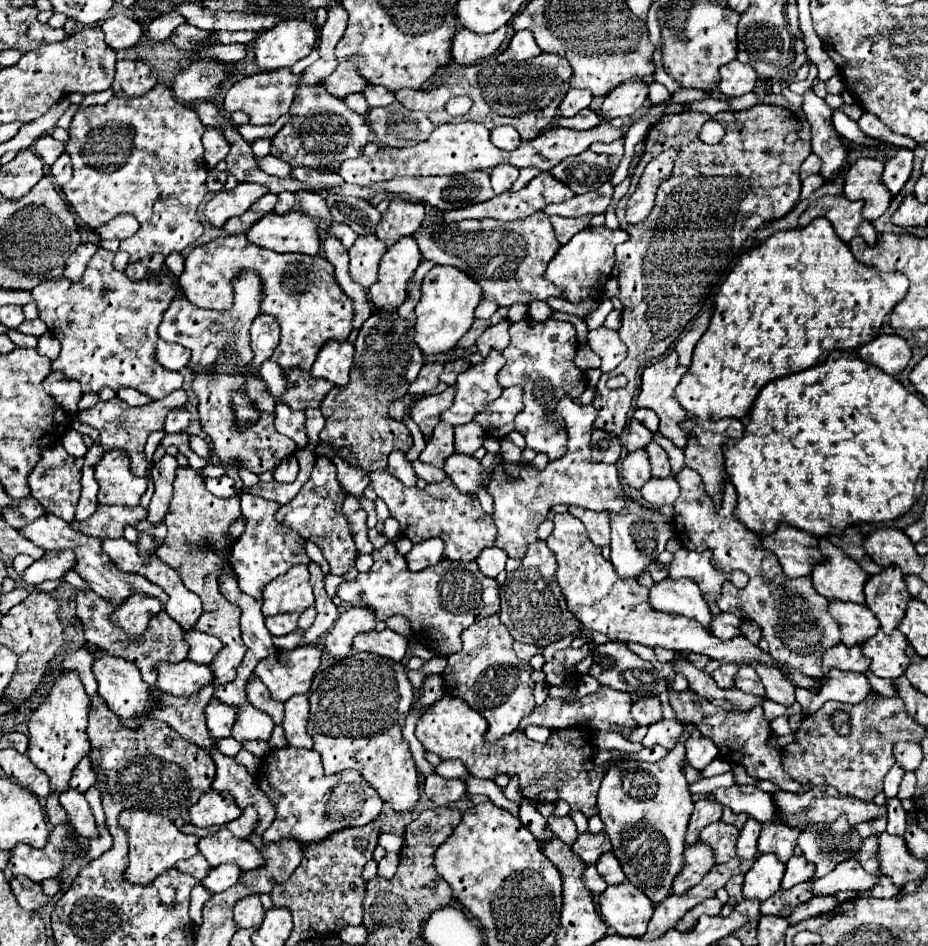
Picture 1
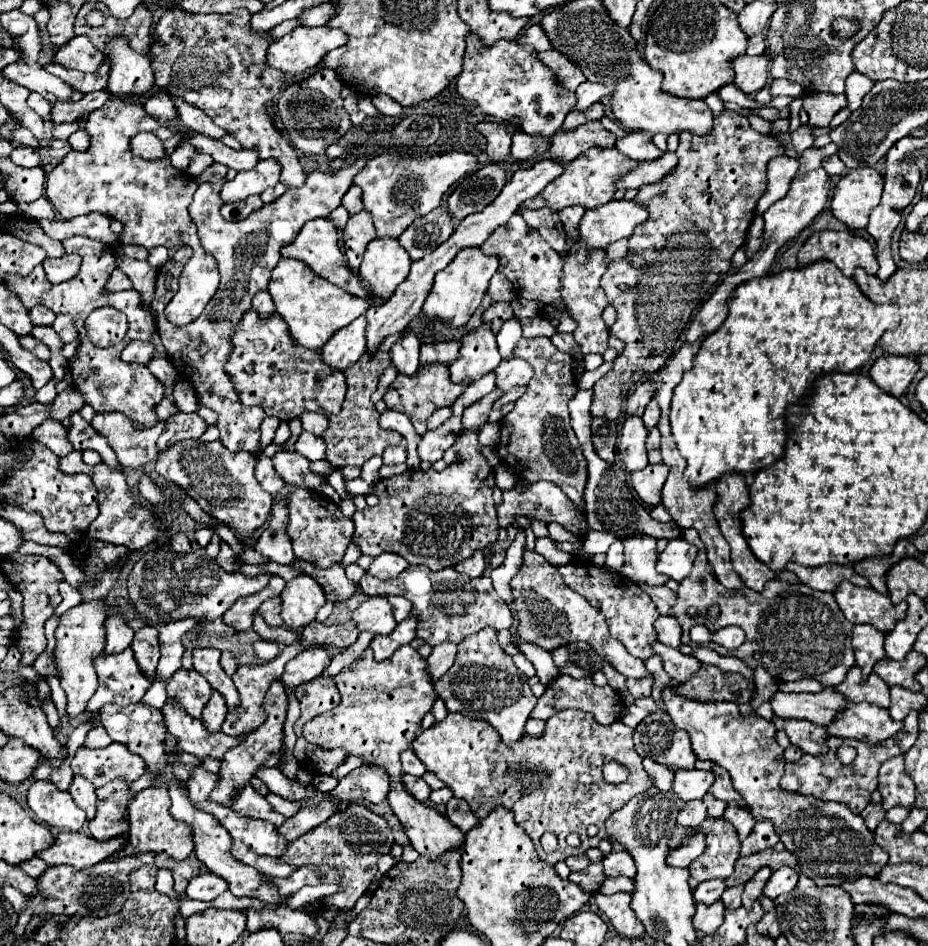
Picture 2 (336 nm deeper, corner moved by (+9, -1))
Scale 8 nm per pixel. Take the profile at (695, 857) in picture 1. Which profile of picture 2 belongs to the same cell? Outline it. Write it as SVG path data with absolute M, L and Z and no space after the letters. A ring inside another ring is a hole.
M707 817L701 827L689 827L681 829L679 825L673 831L671 845L681 845L681 839L687 835L701 831L705 833L705 851L689 865L691 873L691 889L695 889L701 881L717 879L717 877L731 877L735 861L739 859L739 847L741 841L737 837L737 831L729 821L723 817Z

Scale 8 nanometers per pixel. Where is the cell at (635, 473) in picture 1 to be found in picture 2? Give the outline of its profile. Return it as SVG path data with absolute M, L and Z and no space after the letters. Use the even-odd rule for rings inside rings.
M627 417L621 429L621 439L619 439L619 457L625 463L627 471L641 471L649 461L647 461L647 435L649 431L645 429L641 417Z

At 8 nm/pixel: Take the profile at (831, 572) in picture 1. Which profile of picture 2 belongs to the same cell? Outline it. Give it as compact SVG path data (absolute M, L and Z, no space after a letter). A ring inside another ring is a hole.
M843 581L839 585L835 599L837 599L841 611L845 613L847 621L851 621L853 625L869 623L883 633L893 631L897 621L905 619L905 613L907 613L905 601L901 601L899 605L893 607L893 603L887 595L881 595L875 589L851 585L849 581Z

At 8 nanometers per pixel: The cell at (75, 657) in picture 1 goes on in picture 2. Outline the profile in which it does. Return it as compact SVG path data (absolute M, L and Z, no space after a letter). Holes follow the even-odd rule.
M115 613L107 619L107 647L105 653L119 653L127 649L133 641L133 629L127 625L127 619L121 613Z

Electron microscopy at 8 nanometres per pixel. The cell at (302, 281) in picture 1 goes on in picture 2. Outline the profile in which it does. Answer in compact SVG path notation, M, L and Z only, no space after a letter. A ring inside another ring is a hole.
M297 259L279 261L269 281L269 293L273 297L275 311L289 325L289 333L295 343L307 349L321 349L335 331L349 325L353 319L361 317L367 311L365 299L349 295L345 289L319 277L309 269L309 265Z

